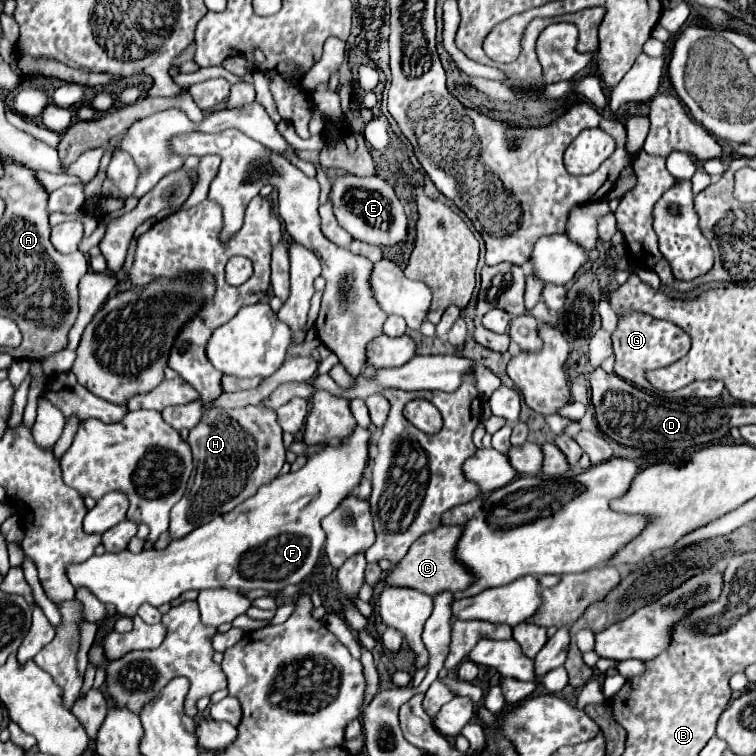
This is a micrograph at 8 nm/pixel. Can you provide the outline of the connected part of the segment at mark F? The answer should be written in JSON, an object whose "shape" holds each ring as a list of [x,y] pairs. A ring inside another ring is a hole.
{"shape":[[[359,425],[354,433],[342,439],[338,445],[330,445],[324,451],[308,457],[308,463],[300,471],[290,471],[286,475],[278,475],[272,483],[262,485],[256,497],[246,499],[228,515],[220,515],[210,523],[194,529],[184,539],[172,539],[166,549],[144,549],[140,553],[130,553],[127,549],[120,553],[104,553],[93,555],[84,563],[72,563],[66,567],[66,575],[70,583],[78,587],[86,587],[96,595],[98,601],[106,605],[114,605],[116,615],[134,617],[142,603],[150,603],[160,607],[162,603],[170,603],[178,595],[188,589],[210,589],[210,587],[226,587],[226,589],[268,589],[278,591],[286,585],[298,585],[306,579],[324,547],[324,531],[320,521],[330,515],[340,499],[346,493],[354,491],[362,479],[368,459],[368,439],[370,433]]]}

